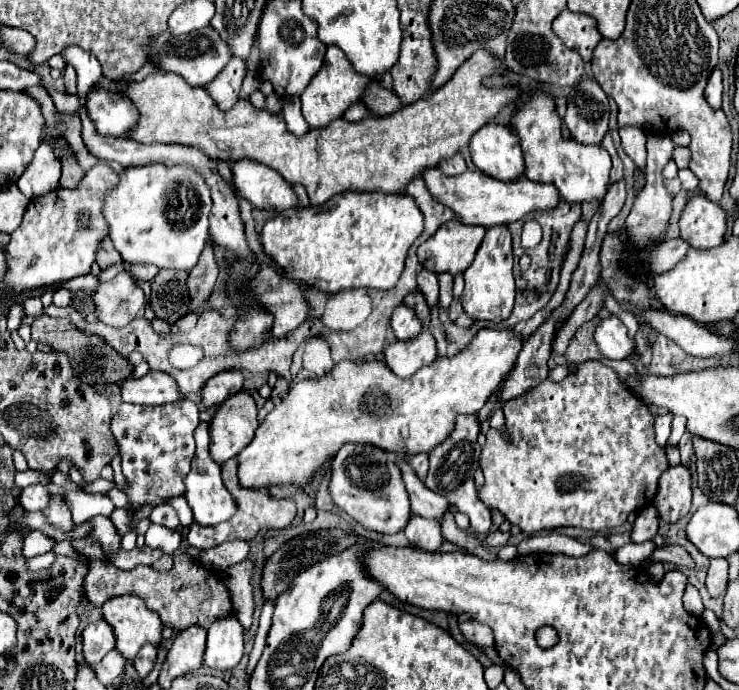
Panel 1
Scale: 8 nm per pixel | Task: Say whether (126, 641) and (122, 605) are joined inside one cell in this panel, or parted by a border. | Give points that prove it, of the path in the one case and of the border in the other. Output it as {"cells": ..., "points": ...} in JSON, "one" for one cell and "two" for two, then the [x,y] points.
{"cells":"one","points":[[138,624]]}

